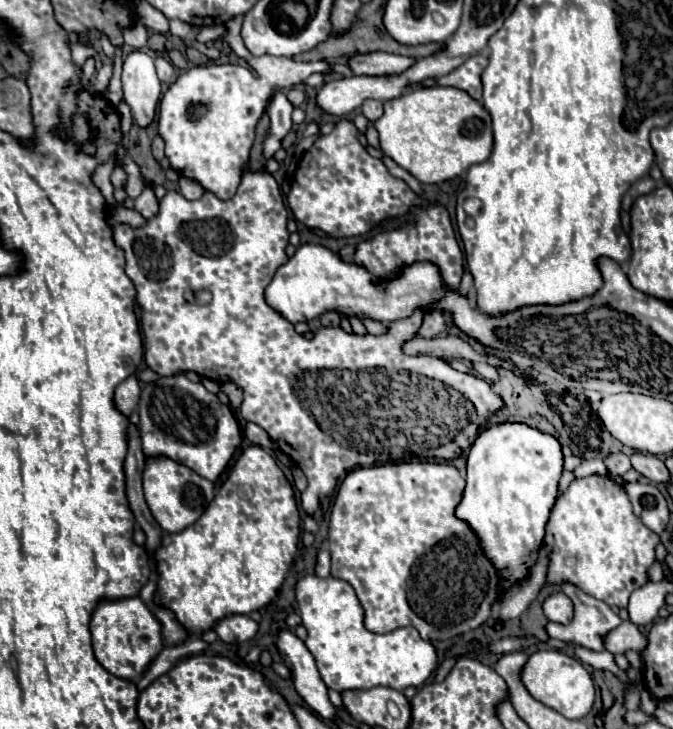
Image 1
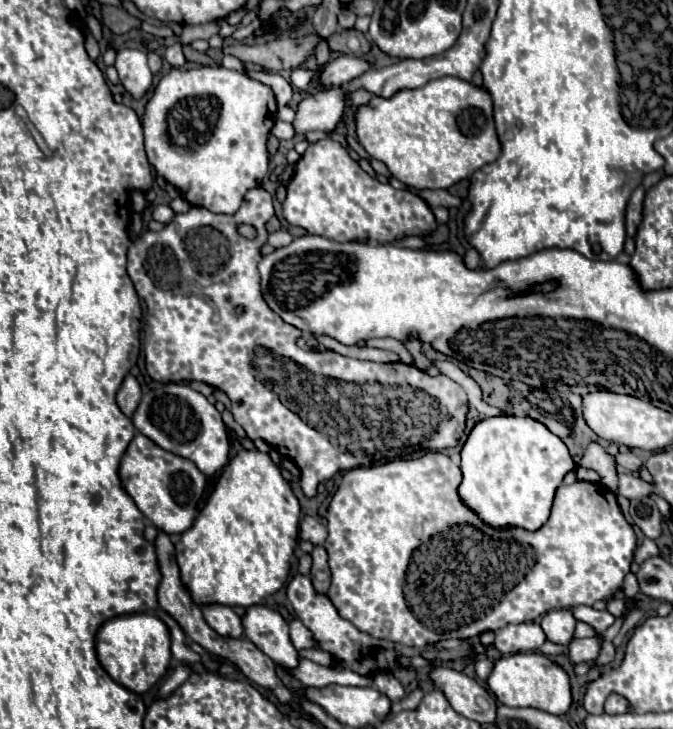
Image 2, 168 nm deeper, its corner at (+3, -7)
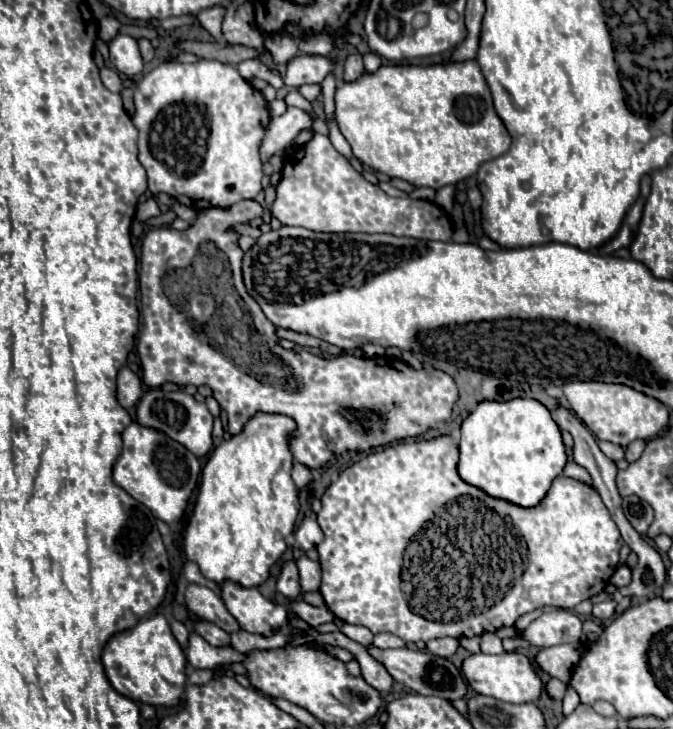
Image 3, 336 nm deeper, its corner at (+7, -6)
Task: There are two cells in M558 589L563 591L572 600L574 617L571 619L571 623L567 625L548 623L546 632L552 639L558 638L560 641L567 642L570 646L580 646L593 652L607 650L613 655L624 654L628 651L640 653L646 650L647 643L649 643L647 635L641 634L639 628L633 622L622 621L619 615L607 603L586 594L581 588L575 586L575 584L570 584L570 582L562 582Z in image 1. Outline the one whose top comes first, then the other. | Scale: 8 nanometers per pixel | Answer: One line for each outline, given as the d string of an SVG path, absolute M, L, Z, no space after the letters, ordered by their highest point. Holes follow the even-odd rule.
M562 582L558 589L563 591L567 597L572 600L574 605L574 617L571 619L571 623L564 625L558 623L548 623L546 626L546 632L552 639L559 639L563 642L567 642L568 645L580 646L581 648L587 648L593 652L603 652L606 650L606 637L610 635L611 631L614 631L621 622L622 619L615 613L614 609L607 605L607 603L597 600L594 596L586 594L581 588L570 584L570 582Z
M622 621L621 624L606 637L606 650L615 654L624 654L628 651L637 653L646 650L649 639L641 634L636 624L631 621Z

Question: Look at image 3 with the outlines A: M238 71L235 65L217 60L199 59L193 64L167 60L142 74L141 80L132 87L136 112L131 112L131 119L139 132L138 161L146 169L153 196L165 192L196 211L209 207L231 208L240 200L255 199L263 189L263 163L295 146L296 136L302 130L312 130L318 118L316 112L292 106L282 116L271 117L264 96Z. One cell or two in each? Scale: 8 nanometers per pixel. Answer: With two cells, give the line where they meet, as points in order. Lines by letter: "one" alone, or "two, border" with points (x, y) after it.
A: two, border (271, 117), (259, 145), (259, 157), (262, 163)

